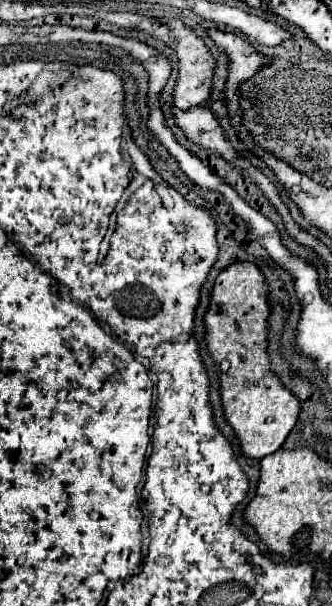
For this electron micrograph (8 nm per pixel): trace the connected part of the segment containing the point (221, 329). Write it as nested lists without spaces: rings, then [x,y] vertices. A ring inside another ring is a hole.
[[[233,263],[219,273],[205,315],[207,345],[215,365],[223,360],[229,363],[229,369],[219,375],[225,419],[235,429],[243,453],[251,459],[263,459],[281,449],[301,413],[299,399],[281,383],[269,363],[269,315],[269,287],[255,263]]]

